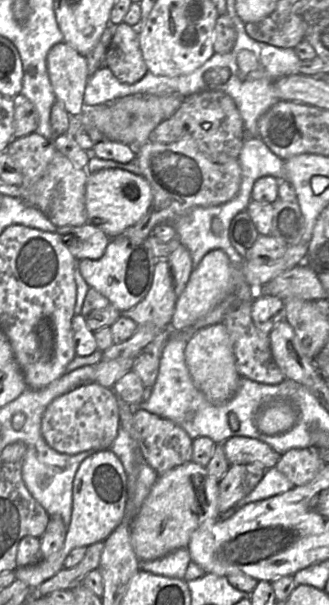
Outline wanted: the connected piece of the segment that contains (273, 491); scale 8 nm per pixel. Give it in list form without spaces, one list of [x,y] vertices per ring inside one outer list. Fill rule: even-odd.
[[[276,466],[266,470],[257,486],[233,507],[219,515],[219,519],[228,519],[244,505],[283,494],[294,487],[293,483]]]

